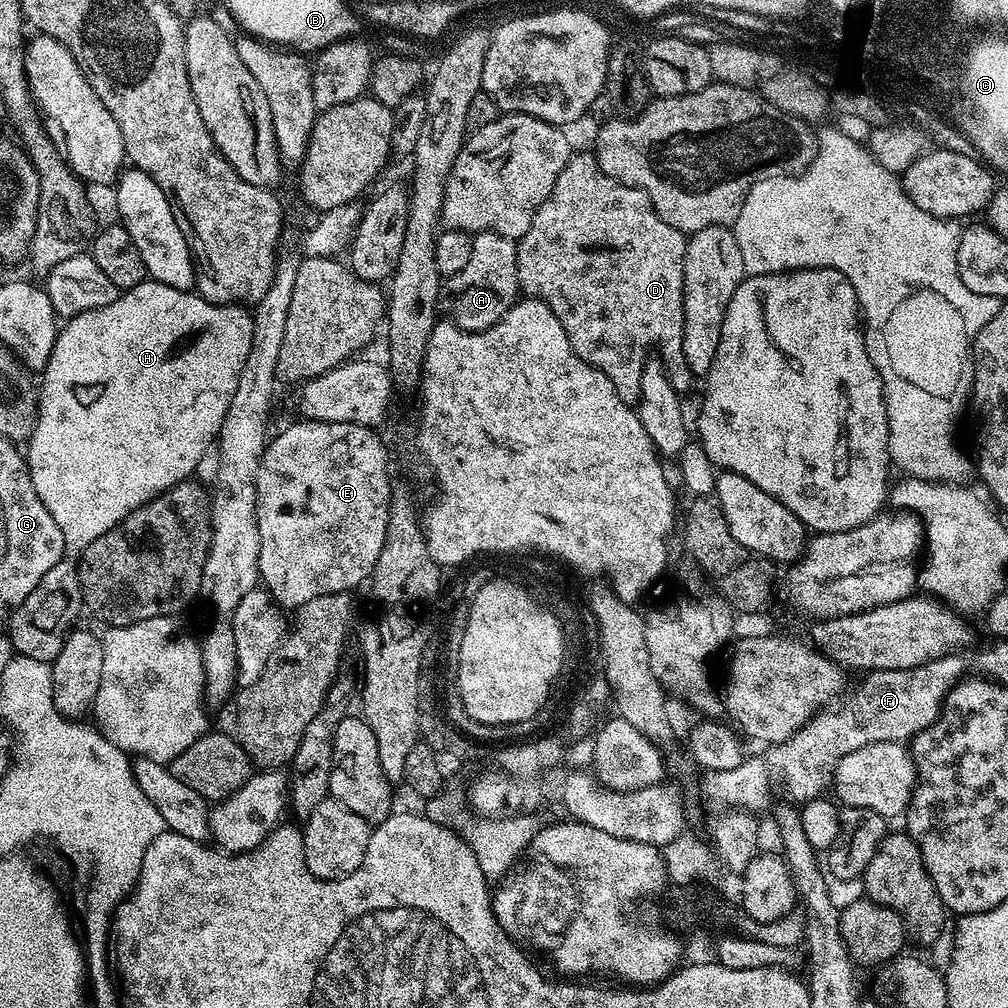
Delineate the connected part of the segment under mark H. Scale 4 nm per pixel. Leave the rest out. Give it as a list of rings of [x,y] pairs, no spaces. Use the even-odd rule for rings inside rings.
[[[146,278],[138,286],[121,291],[120,296],[108,306],[95,308],[71,317],[68,324],[56,333],[54,350],[48,359],[48,365],[42,370],[44,381],[38,384],[38,407],[30,435],[26,441],[26,467],[32,486],[43,504],[48,505],[50,518],[58,522],[64,535],[65,545],[83,546],[94,542],[96,536],[106,534],[106,530],[116,527],[134,510],[149,504],[161,492],[189,479],[192,471],[200,464],[204,451],[213,447],[219,437],[230,402],[236,393],[240,372],[244,369],[246,358],[252,345],[253,313],[239,304],[212,304],[204,300],[195,291],[174,290],[162,282]]]

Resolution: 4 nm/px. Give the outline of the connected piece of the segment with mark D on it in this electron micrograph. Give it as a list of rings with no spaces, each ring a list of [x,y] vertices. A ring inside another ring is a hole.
[[[591,151],[574,154],[568,162],[562,174],[554,182],[554,190],[550,190],[550,198],[538,206],[534,214],[534,222],[530,222],[530,230],[526,235],[520,237],[516,253],[518,254],[518,282],[520,291],[525,297],[541,300],[562,322],[562,330],[566,330],[566,338],[570,338],[570,346],[582,362],[602,370],[610,382],[614,382],[614,390],[618,390],[618,398],[630,406],[635,405],[640,399],[640,379],[644,369],[644,361],[649,359],[648,348],[657,344],[660,347],[659,359],[664,365],[674,390],[681,394],[687,394],[692,388],[694,377],[690,366],[686,362],[686,354],[682,350],[684,327],[686,326],[686,314],[684,313],[684,263],[686,262],[686,250],[688,249],[689,237],[679,232],[674,226],[662,222],[662,218],[654,210],[650,198],[641,188],[627,188],[625,184],[619,184],[614,178],[610,178],[600,168],[600,163]]]

